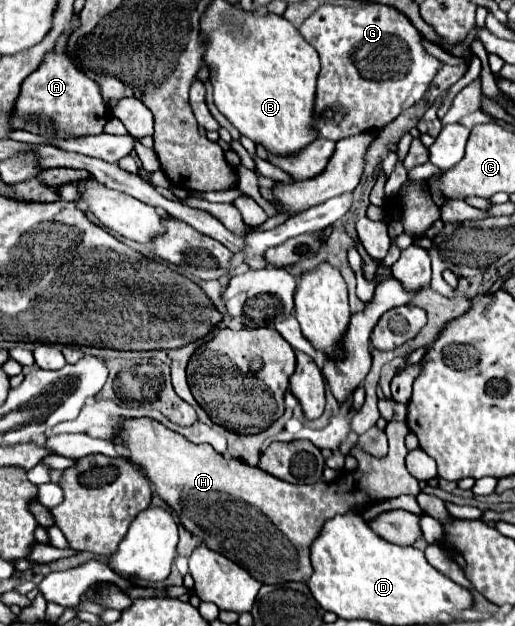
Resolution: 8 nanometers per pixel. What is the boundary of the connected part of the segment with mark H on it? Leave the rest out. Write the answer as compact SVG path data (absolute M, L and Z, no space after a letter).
M150 417L120 419L118 435L114 441L130 451L130 461L144 471L146 479L154 485L160 499L168 503L168 507L178 515L180 523L184 525L188 533L200 537L208 549L244 567L260 583L284 583L284 581L306 581L310 577L312 565L310 565L308 547L316 539L326 519L332 519L334 515L346 513L346 511L360 511L364 505L380 501L380 499L390 499L404 493L410 493L410 495L420 493L418 479L414 479L406 471L406 465L404 465L404 457L408 453L404 445L404 437L410 433L406 422L388 423L386 434L389 452L386 457L378 459L354 447L350 453L358 459L356 471L352 473L342 471L340 479L336 479L334 483L318 481L314 485L292 485L292 483L286 483L282 479L268 475L266 471L258 467L250 467L238 459L226 459L220 453L216 453L210 445L196 445L188 441L186 437L182 437L180 433L164 427L160 421L150 419Z

